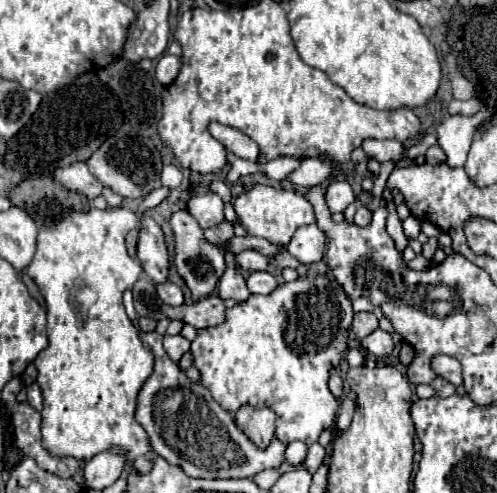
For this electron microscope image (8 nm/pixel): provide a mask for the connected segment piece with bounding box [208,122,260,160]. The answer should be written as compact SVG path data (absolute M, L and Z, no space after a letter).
M210 122L208 124L208 132L220 142L224 144L230 152L234 152L238 158L244 158L244 160L258 160L258 144L252 142L246 134L242 134L240 130L236 128L230 128L230 126L224 126L224 124L218 124L218 122Z

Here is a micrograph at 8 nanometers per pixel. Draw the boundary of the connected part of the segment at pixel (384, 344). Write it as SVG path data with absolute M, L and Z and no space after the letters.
M378 328L362 340L362 348L376 358L388 358L394 350L394 342L392 342L392 336L388 332Z

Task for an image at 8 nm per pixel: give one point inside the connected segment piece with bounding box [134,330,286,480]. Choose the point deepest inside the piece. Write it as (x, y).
(173, 410)

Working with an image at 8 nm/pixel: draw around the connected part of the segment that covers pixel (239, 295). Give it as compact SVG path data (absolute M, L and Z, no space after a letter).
M230 266L230 268L224 272L224 276L222 276L220 284L218 284L218 296L220 296L222 300L226 300L226 298L240 300L240 302L248 300L250 292L248 292L248 288L246 288L246 278L244 278L244 274L242 274L236 266Z

